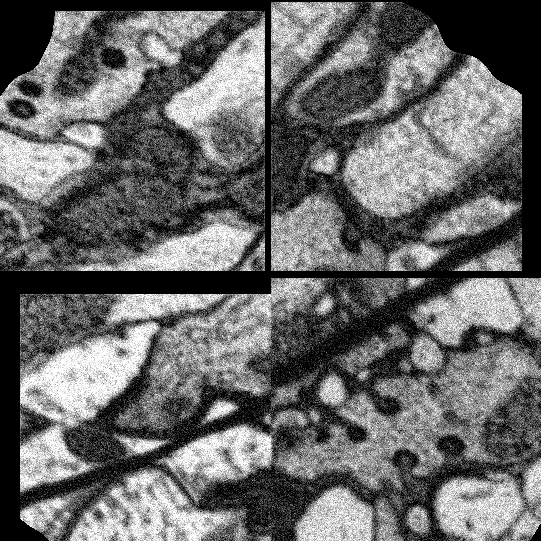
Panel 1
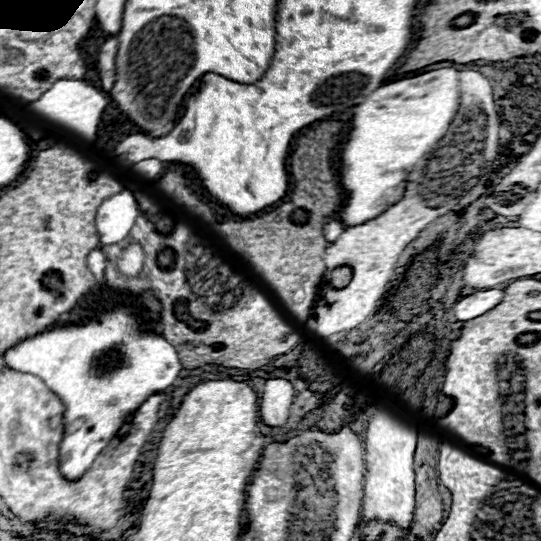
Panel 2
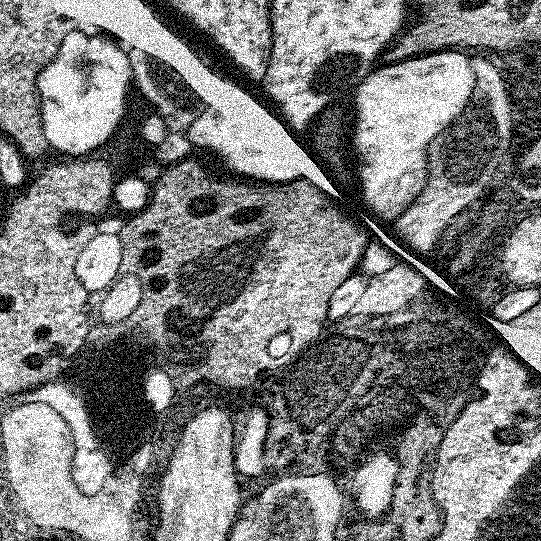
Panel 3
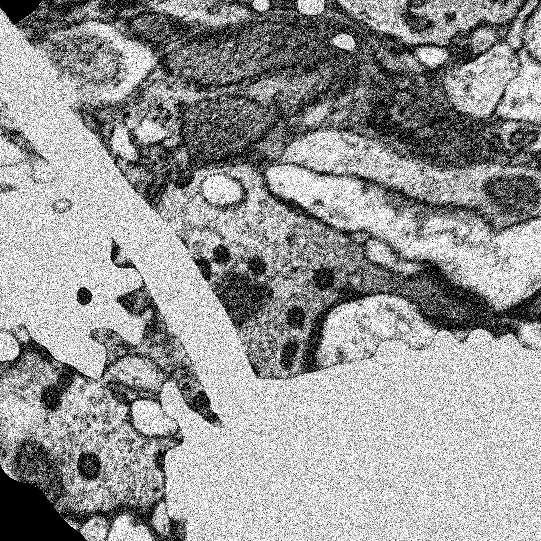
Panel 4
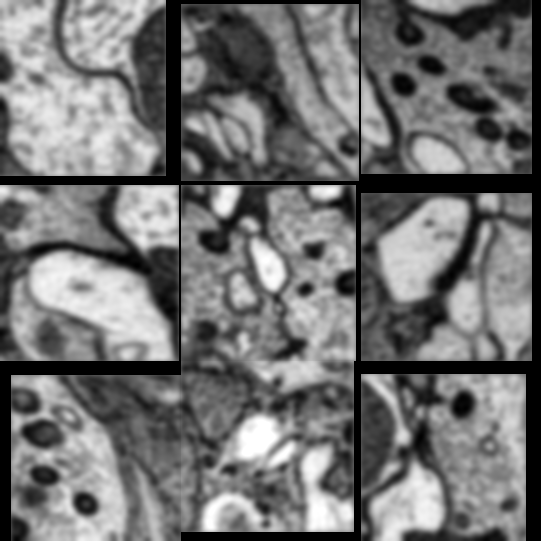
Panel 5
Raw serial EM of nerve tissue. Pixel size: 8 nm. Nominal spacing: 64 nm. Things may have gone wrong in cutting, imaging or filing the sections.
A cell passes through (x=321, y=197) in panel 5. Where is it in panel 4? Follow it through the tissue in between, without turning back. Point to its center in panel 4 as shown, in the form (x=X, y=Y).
(x=161, y=517)

